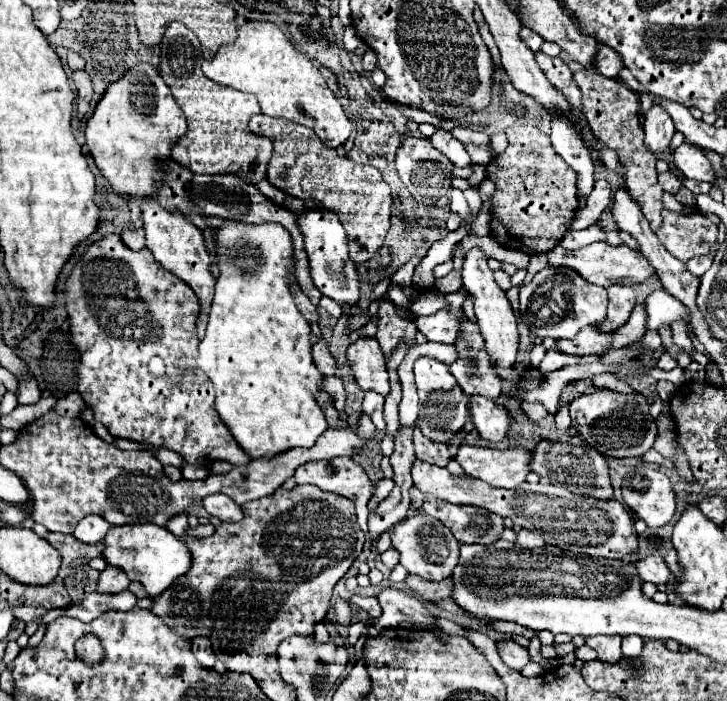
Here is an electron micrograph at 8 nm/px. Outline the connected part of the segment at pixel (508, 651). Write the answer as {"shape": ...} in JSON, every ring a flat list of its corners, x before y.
{"shape":[[497,641,497,653,501,655,501,659,511,667,511,669,517,669,521,671,531,659,529,659,529,653,527,649,523,649,521,645,517,645,515,641]]}

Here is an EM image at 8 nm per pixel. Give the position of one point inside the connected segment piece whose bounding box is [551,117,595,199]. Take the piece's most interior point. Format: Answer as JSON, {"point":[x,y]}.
{"point":[566,141]}

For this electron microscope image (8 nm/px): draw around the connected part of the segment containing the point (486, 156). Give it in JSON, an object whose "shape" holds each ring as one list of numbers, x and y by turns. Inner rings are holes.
{"shape":[[465,145,465,151,469,153,473,163,481,163,487,165,487,161,491,161,491,153,487,153,487,149,481,149,477,145]]}

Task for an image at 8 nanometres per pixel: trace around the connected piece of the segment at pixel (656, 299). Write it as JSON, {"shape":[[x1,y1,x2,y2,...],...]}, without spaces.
{"shape":[[665,289,653,291,645,301,645,309,649,315,649,321,647,321,649,329,659,329,659,325,663,323,671,325,677,319,689,321,689,313,685,313,685,307,679,301,675,301,675,297,669,297]]}

